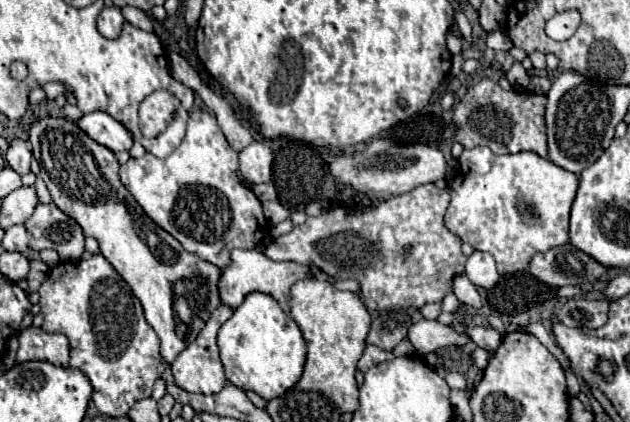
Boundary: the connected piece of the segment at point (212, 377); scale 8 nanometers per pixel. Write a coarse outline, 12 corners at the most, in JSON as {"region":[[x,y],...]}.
{"region":[[221,304],[171,364],[177,386],[215,394],[227,378],[215,338],[233,308]]}

